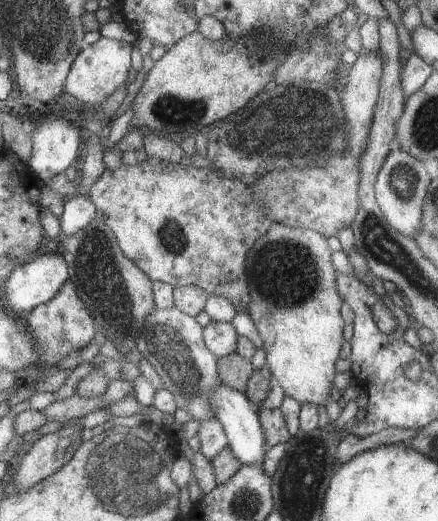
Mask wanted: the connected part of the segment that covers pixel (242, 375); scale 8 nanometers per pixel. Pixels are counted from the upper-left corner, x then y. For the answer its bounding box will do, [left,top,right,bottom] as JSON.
[217,352,255,393]

